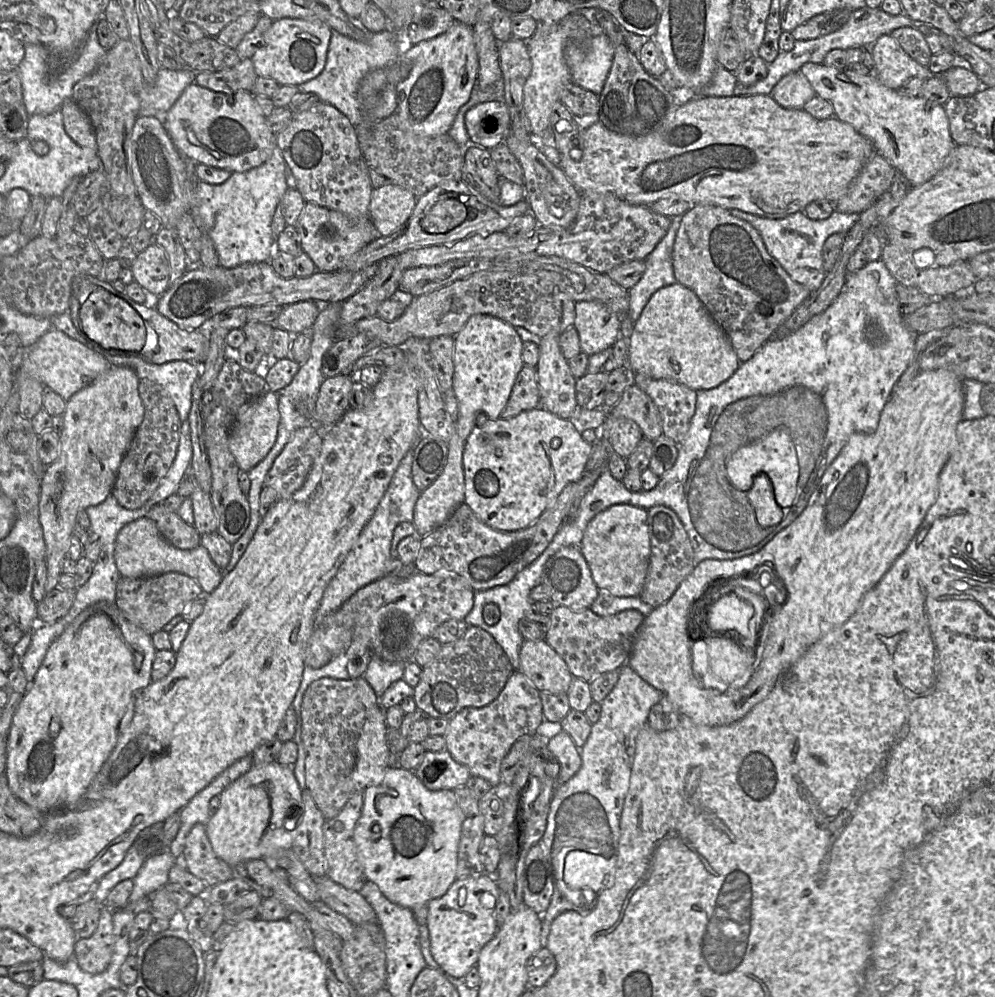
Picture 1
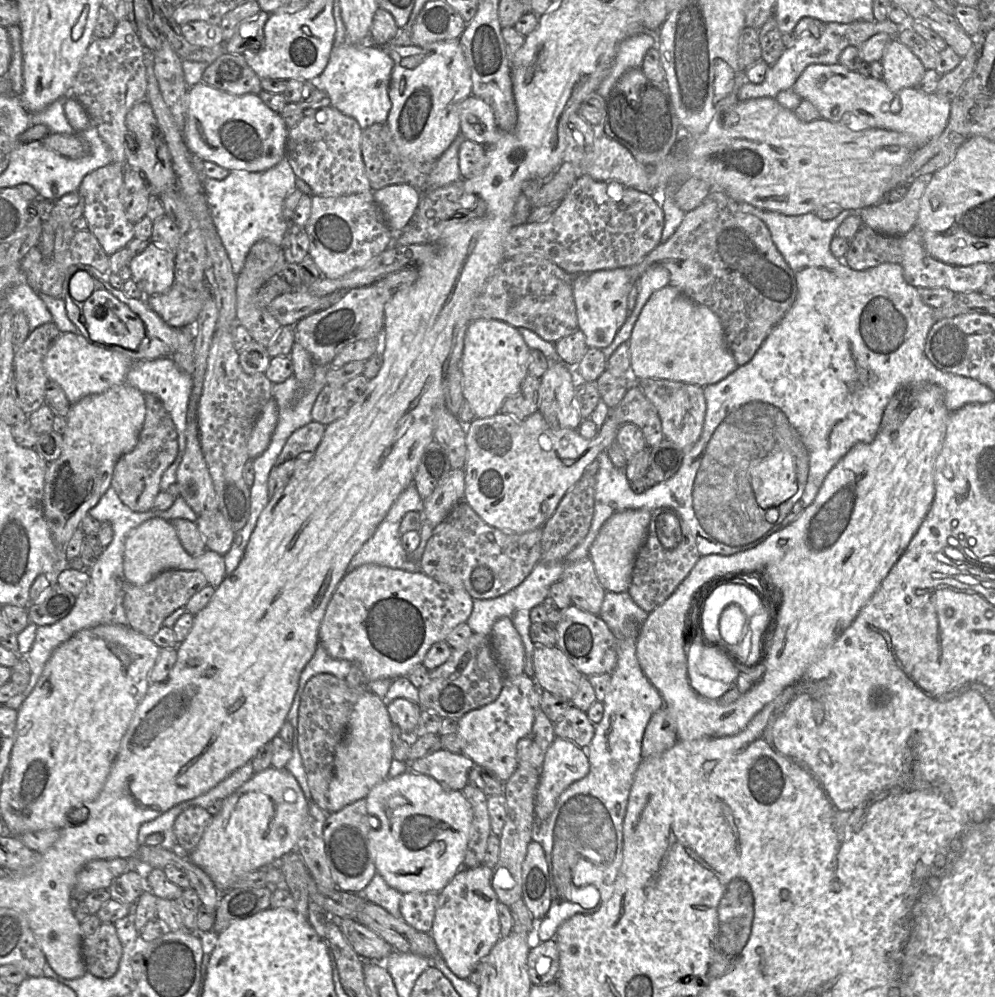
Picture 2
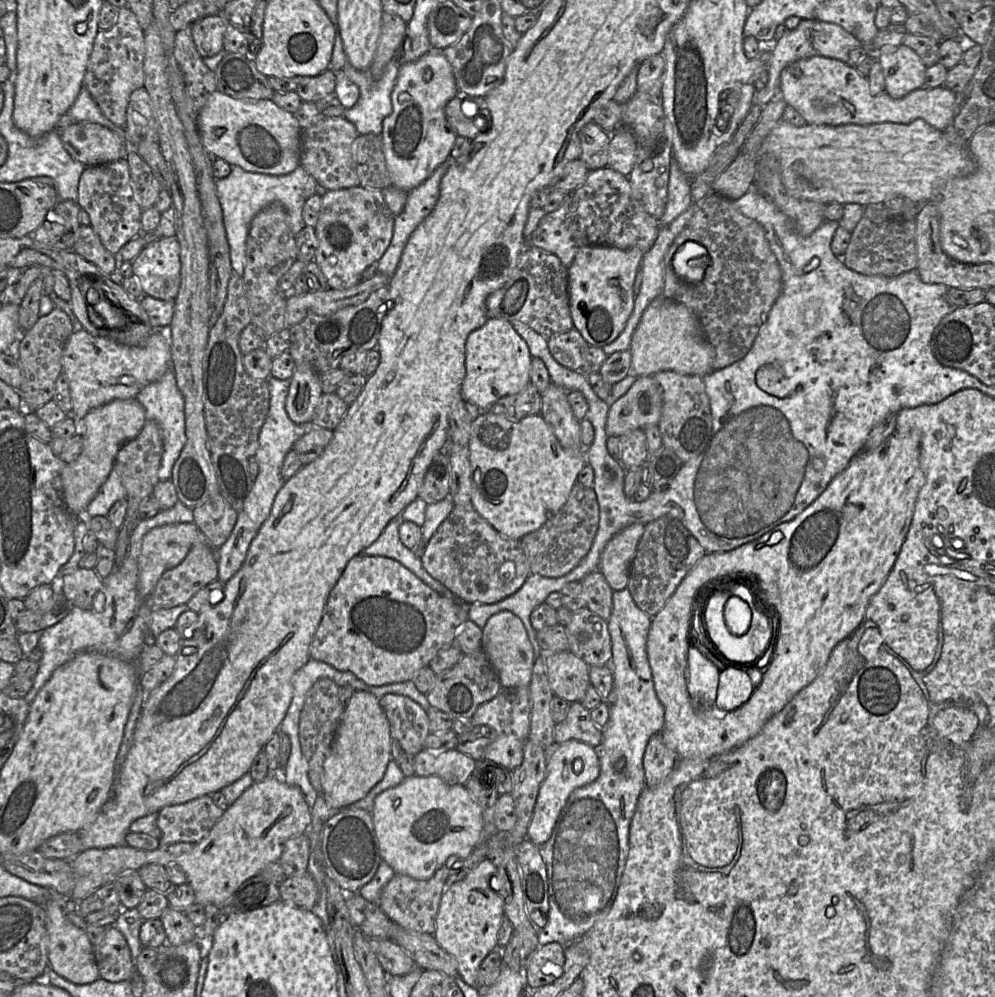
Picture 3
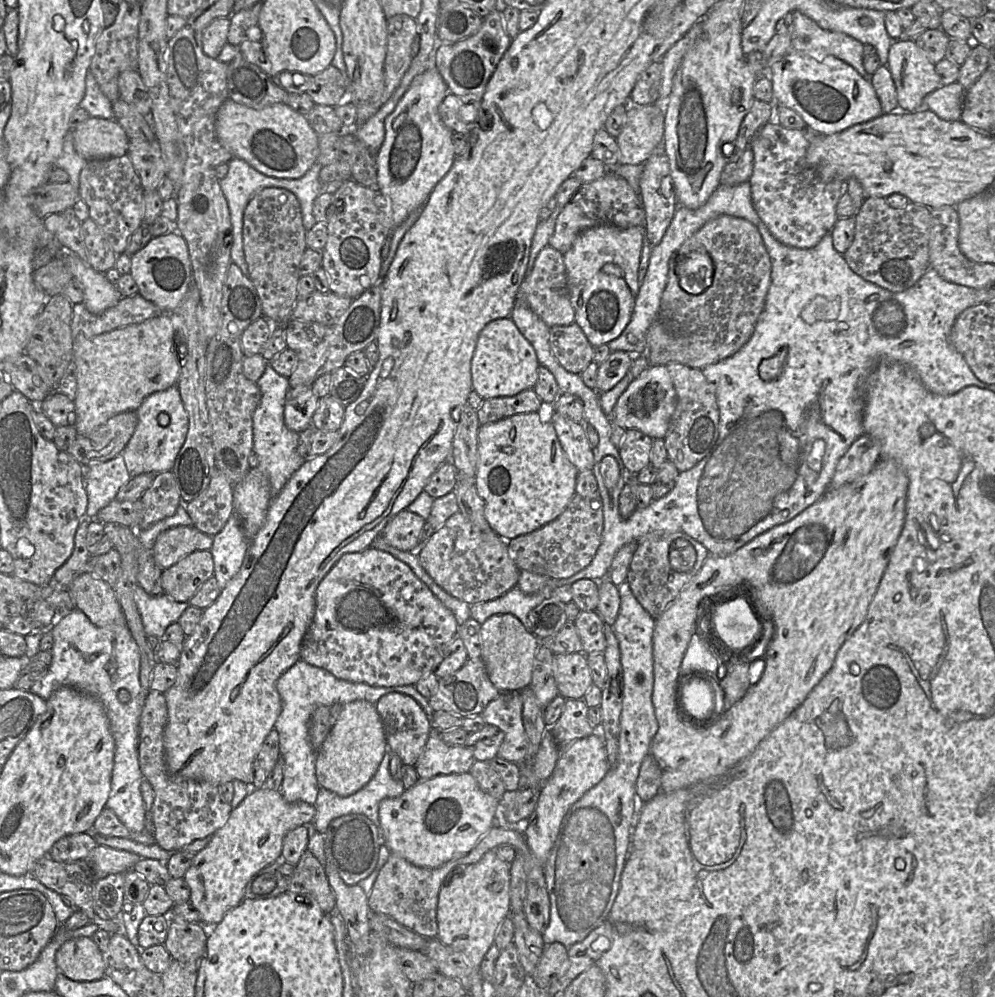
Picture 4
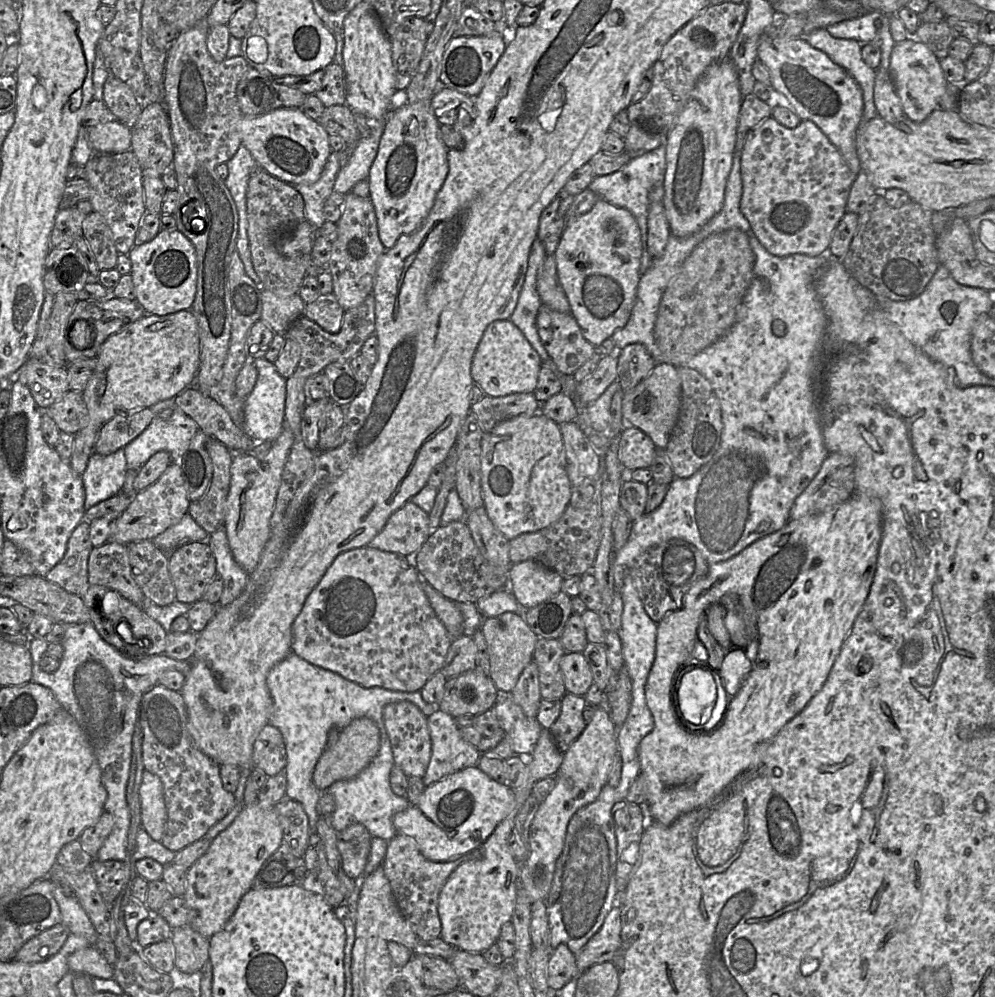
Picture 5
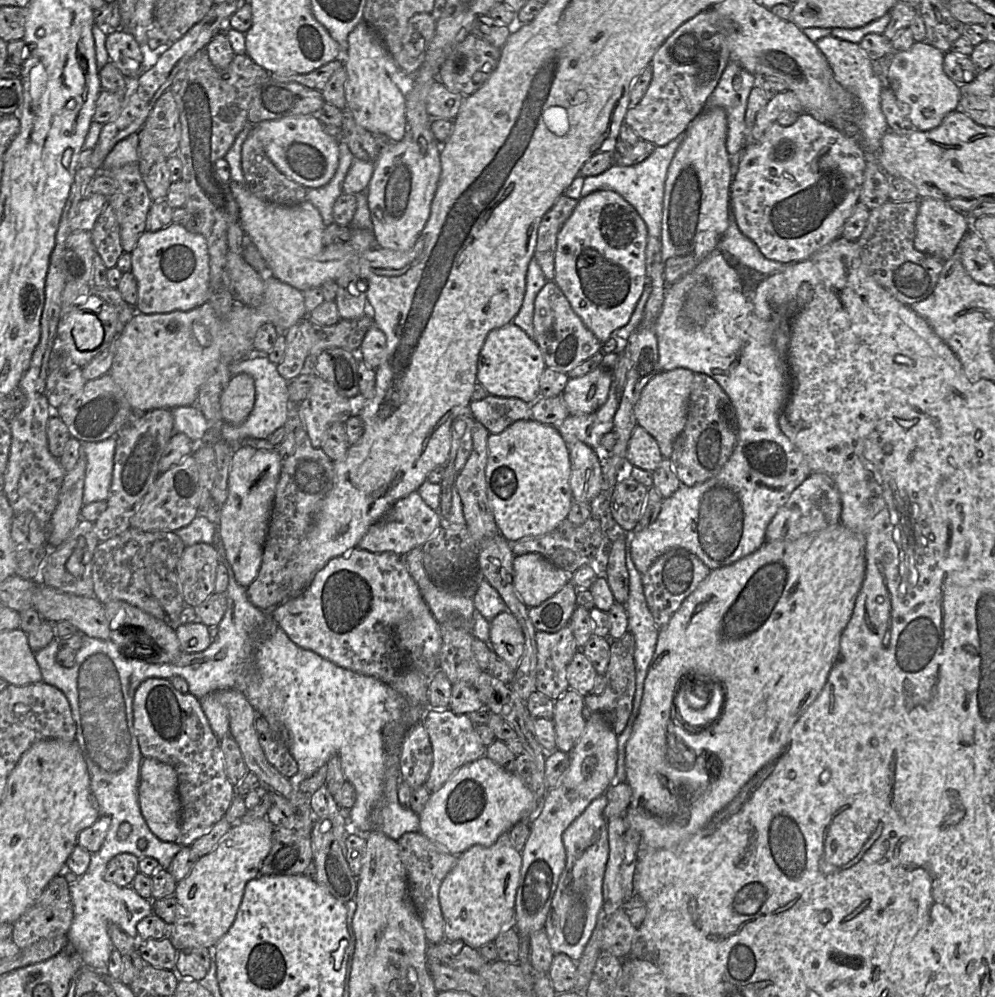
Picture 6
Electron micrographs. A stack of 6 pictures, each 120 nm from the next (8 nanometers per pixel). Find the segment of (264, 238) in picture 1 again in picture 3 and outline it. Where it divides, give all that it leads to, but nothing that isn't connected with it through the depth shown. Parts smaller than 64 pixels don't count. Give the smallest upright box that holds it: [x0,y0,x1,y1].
[216,165,310,275]

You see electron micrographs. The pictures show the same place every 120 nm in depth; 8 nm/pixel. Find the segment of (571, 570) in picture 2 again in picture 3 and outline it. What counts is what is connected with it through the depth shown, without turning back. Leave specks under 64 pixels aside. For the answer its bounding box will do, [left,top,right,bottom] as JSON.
[581,570,613,620]

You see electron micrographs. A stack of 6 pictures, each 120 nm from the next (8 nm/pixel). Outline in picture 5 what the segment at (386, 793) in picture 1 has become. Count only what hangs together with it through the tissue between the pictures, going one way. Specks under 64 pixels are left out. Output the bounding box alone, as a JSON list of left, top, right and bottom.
[392,765,514,862]

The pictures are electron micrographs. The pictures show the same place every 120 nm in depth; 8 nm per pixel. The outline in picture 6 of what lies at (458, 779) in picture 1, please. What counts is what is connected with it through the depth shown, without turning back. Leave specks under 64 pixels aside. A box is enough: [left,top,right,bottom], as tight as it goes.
[423,708,486,793]

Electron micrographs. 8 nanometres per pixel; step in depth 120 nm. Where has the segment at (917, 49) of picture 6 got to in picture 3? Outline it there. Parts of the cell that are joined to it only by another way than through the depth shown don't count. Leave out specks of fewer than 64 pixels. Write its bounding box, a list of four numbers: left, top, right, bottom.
[876,44,927,99]

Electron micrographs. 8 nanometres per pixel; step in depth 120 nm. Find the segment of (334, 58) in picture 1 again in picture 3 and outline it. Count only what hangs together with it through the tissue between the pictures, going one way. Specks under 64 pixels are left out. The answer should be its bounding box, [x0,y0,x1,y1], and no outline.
[341,46,427,135]

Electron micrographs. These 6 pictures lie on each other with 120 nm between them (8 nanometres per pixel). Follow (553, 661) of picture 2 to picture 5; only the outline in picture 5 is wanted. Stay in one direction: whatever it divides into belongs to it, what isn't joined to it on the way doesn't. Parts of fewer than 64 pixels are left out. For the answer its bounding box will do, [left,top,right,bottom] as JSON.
[560,652,593,696]

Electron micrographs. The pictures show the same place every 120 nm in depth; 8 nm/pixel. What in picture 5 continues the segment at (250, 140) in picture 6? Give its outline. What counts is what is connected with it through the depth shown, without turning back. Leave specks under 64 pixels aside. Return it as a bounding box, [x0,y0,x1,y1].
[246,168,306,297]

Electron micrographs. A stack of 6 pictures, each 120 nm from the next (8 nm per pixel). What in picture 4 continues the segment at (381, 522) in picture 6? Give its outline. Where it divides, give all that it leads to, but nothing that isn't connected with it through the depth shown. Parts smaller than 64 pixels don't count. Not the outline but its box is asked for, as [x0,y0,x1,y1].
[381,509,429,553]

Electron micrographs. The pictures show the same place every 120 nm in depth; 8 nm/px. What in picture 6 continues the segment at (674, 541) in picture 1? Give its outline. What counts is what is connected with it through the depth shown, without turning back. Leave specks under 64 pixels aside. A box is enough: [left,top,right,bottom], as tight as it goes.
[641,548,711,628]

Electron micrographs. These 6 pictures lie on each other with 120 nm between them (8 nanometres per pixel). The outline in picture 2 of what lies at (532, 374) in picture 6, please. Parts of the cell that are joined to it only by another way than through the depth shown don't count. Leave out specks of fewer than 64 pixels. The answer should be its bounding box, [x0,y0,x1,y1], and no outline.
[461,319,531,418]

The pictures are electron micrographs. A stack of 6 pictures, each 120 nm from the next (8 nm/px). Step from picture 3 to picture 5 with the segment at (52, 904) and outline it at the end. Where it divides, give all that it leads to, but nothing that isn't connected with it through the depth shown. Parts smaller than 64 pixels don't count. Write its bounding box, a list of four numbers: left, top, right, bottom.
[68,946,114,979]

